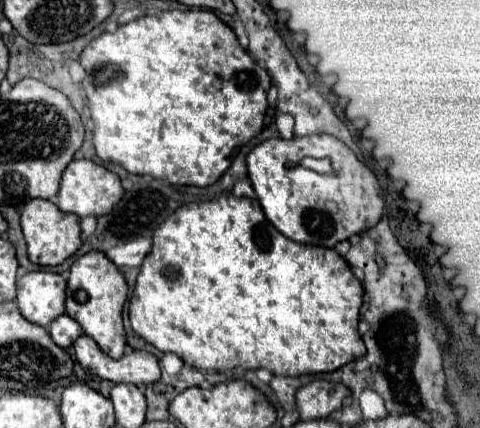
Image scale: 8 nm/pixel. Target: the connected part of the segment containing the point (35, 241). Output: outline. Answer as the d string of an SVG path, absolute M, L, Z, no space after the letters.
M28 200L24 210L20 212L20 226L28 246L28 258L40 266L56 266L62 264L68 256L72 256L82 240L80 240L80 226L76 214L64 214L58 206L50 200Z

